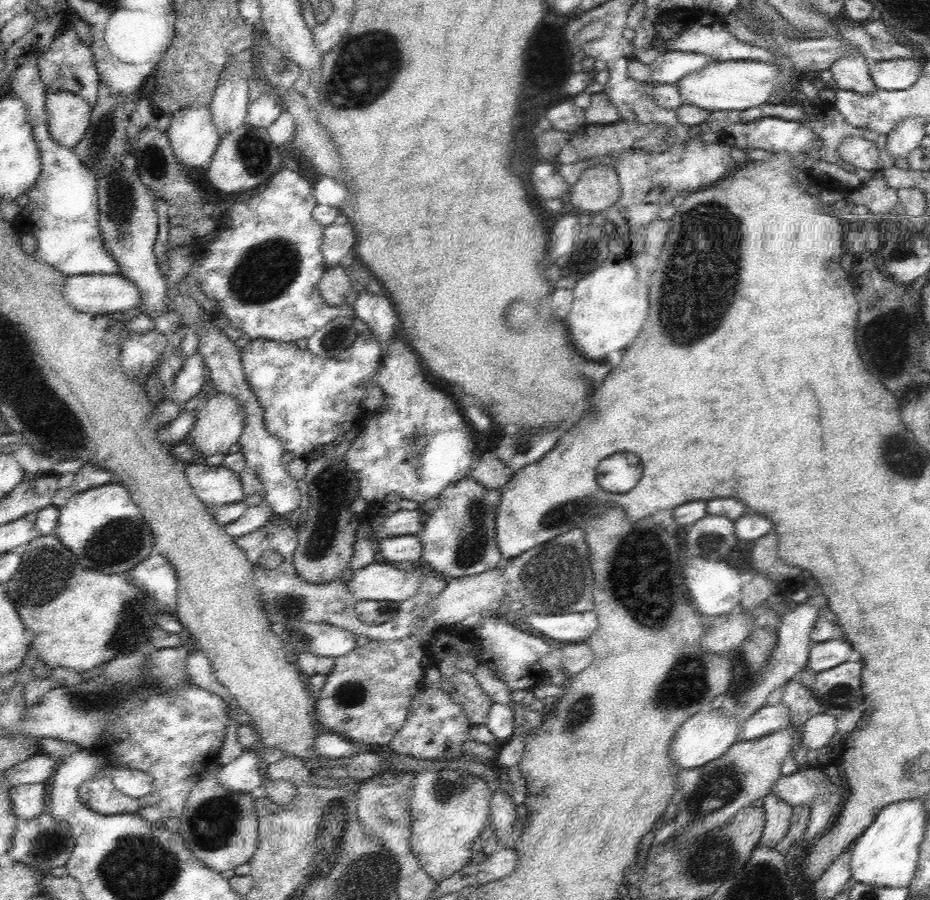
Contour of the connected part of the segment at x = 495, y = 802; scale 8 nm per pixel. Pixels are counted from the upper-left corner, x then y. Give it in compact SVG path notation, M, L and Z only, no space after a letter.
M500 789L492 791L490 800L491 813L489 814L490 824L494 825L500 845L503 848L515 848L515 843L519 840L519 832L513 828L514 822L519 818L516 811L516 804L512 801L510 793Z

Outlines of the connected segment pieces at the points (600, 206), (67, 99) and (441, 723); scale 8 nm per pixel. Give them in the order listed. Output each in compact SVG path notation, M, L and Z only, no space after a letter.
M614 165L586 168L570 188L571 203L584 213L602 212L621 197L621 186Z
M52 91L46 95L49 133L58 145L69 148L84 138L92 106L73 92Z
M440 684L436 687L420 686L420 690L416 693L416 696L412 698L410 702L410 710L408 710L408 716L396 736L390 740L388 748L392 748L394 752L401 755L412 756L417 759L422 759L426 764L428 763L442 763L457 761L462 754L462 745L469 739L470 721L464 708L460 706L453 698L442 689Z

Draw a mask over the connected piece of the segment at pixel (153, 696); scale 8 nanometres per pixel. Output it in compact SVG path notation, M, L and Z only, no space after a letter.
M187 681L186 684L178 686L172 692L170 690L154 692L154 688L134 690L128 700L118 702L114 714L116 714L116 718L112 718L108 722L108 726L102 732L102 738L92 746L91 750L94 750L96 755L104 757L106 765L113 769L122 768L149 772L153 776L152 790L143 798L130 798L115 788L109 774L100 772L98 776L88 778L80 784L79 800L89 809L106 816L125 812L137 814L140 808L157 806L164 819L172 818L172 816L179 817L184 810L190 791L218 756L225 737L226 721L230 714L229 705L221 696L212 694Z

